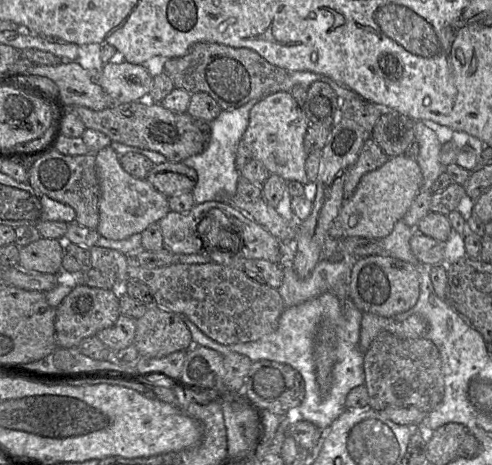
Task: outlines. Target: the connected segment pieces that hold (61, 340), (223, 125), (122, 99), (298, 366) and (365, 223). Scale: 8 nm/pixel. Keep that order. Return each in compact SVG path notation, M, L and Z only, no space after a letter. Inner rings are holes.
M77 285L56 307L55 339L58 347L77 347L79 342L112 326L120 316L119 290Z
M265 96L254 98L238 108L222 110L210 122L211 136L204 151L188 157L182 162L186 166L193 168L198 175L197 183L192 190L196 204L208 201L229 203L229 199L236 194L237 184L241 178L240 172L235 165L238 146L248 127L252 107L263 97Z
M125 60L105 63L97 77L114 104L146 100L152 81L153 77L144 66Z
M325 292L317 297L307 300L301 304L288 307L281 314L277 329L267 334L260 339L247 343L238 343L230 345L222 345L209 337L207 337L195 324L193 324L184 314L178 314L183 322L190 330L192 342L194 345L201 345L212 349L221 355L227 355L231 352L238 353L248 357L252 362L259 360L271 360L279 363L287 364L293 369L297 370L302 376L305 383L305 397L302 403L293 409L290 409L287 415L290 425L298 420L305 420L313 423L320 430L326 430L331 423L343 412L345 408L345 400L349 391L359 385L364 384L364 370L363 370L363 351L359 345L360 339L360 325L362 312L354 305L354 303L347 299L341 301L333 292ZM322 325L328 325L334 332L334 362L331 368L331 382L327 391L320 388L317 381L315 360L314 360L314 345L315 336Z
M405 156L390 157L381 167L363 175L353 195L343 200L336 217L344 237L382 239L388 236L393 231L395 224L404 218L413 200L420 193L422 184L423 175L417 161Z

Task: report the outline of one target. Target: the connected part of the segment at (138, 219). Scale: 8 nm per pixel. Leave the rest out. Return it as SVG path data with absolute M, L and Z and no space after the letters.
M110 145L95 153L95 163L100 188L96 230L100 236L112 240L127 238L141 233L170 212L169 198L158 192L146 179L137 179L127 173L120 163L120 156Z

